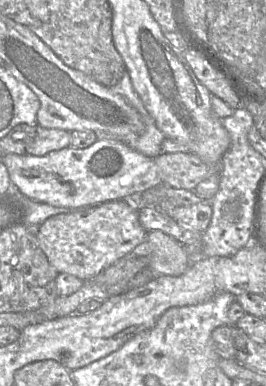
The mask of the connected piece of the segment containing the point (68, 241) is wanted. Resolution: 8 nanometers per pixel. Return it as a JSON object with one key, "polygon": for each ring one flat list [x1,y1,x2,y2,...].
{"polygon":[[125,200,108,201,87,209,52,216,39,225,37,243,58,273,89,281,146,240,138,210]]}

